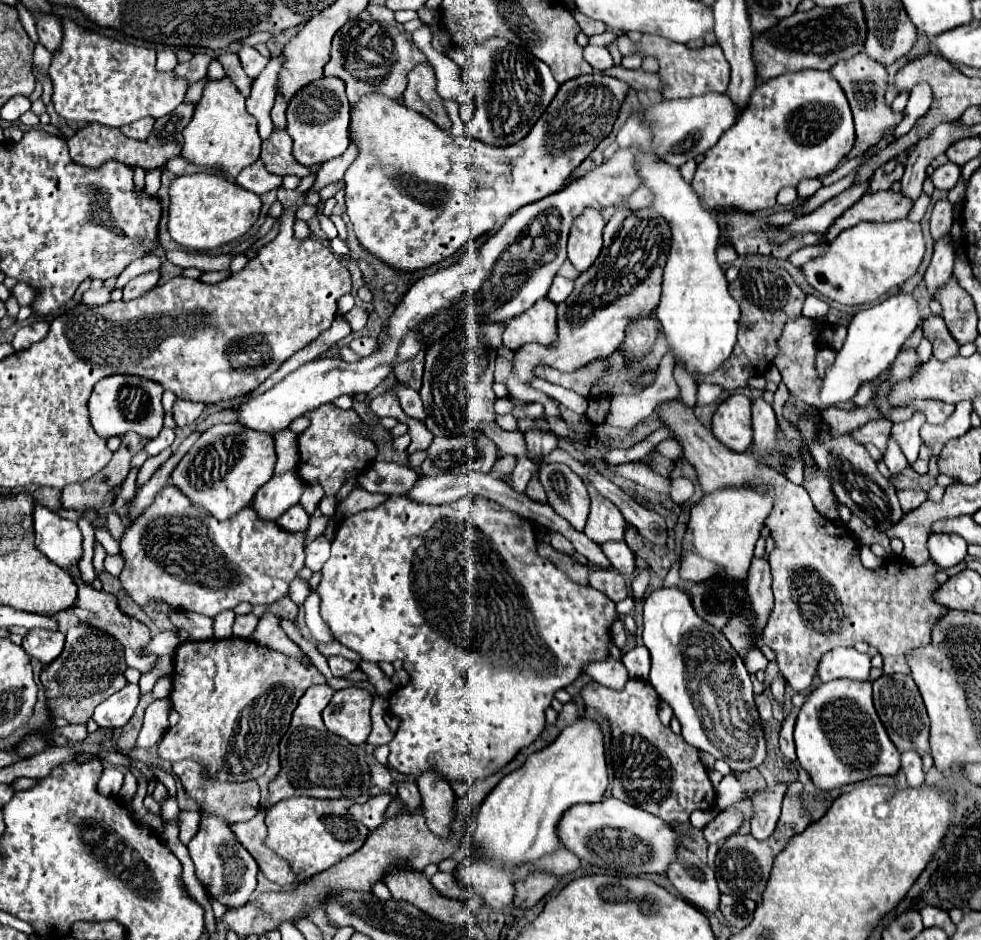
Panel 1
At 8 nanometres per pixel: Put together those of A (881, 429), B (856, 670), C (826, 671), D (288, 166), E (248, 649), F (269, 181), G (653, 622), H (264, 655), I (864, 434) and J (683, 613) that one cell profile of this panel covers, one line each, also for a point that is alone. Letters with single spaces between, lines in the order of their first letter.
A I
B C
D
E H
F
G J

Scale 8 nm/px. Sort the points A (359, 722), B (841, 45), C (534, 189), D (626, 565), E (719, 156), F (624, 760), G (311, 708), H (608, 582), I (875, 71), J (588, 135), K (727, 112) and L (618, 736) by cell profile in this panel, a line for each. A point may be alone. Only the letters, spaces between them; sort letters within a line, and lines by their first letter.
A
B
C J
D
E
F L
G
H
I
K

